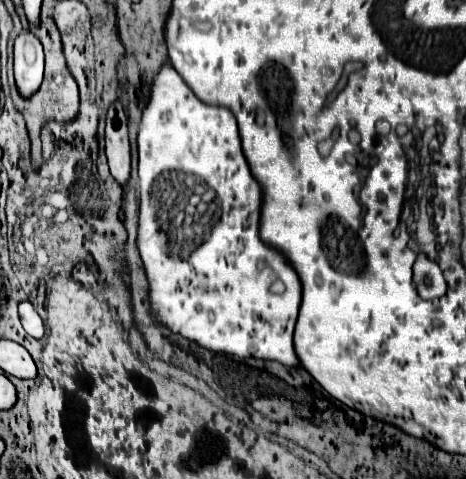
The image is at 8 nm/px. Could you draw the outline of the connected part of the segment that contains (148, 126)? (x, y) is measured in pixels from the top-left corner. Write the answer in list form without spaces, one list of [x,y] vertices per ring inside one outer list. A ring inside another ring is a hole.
[[[166,64],[154,76],[148,106],[142,112],[138,158],[138,248],[150,282],[150,310],[154,320],[208,350],[234,354],[240,360],[254,356],[298,366],[292,334],[300,306],[300,280],[286,258],[258,238],[262,190],[242,154],[234,114],[228,108],[200,102],[180,74]],[[276,282],[284,286],[282,292],[272,292],[272,284]]]

